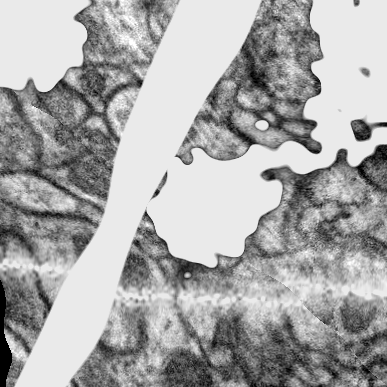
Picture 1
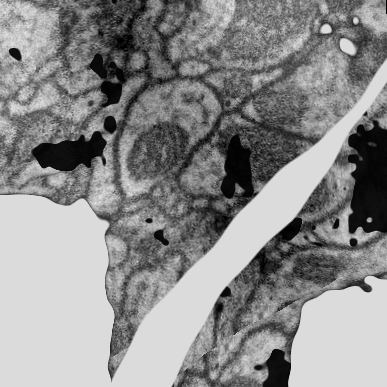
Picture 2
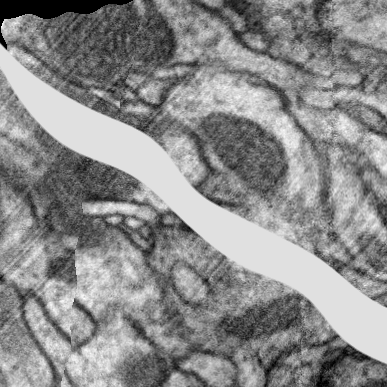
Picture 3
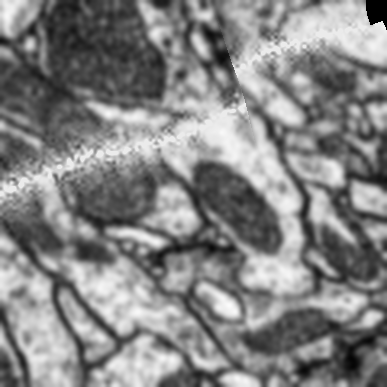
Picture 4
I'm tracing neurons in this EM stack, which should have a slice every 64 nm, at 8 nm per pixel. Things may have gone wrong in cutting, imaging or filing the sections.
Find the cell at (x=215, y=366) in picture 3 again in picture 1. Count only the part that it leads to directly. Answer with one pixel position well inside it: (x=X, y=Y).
(x=220, y=356)

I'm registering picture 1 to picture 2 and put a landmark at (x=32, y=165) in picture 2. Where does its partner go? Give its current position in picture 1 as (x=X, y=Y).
(x=369, y=190)

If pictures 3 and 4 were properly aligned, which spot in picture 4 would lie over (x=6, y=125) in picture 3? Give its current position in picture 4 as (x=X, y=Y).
(x=8, y=112)

